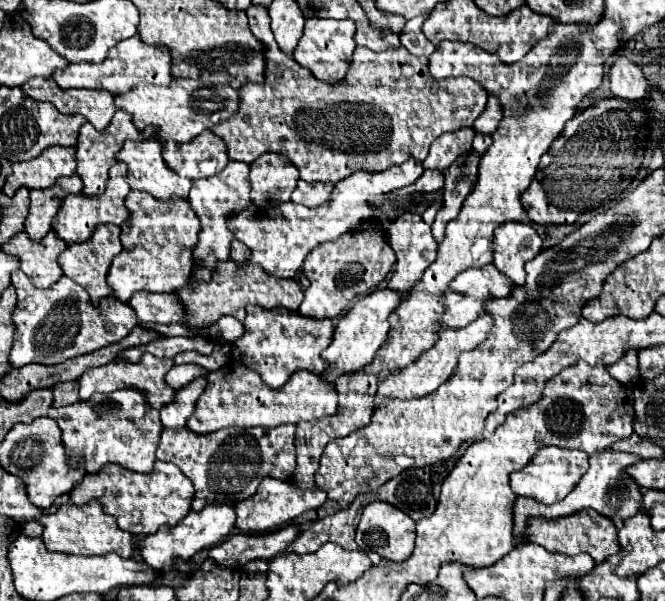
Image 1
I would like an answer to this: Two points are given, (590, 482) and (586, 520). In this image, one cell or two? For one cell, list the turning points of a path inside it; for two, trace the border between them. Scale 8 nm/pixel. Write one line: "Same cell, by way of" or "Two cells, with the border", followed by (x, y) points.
Two cells, with the border (532, 519), (539, 518), (546, 519), (547, 521), (556, 521), (570, 514), (575, 514), (577, 511), (592, 509), (619, 526)

